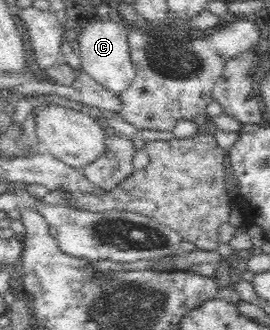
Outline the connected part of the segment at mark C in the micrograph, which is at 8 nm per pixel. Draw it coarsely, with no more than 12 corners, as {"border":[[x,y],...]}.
{"border":[[122,20],[89,22],[81,69],[117,95],[135,78]]}

